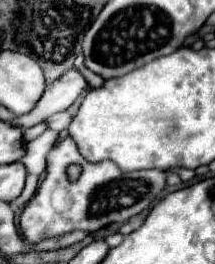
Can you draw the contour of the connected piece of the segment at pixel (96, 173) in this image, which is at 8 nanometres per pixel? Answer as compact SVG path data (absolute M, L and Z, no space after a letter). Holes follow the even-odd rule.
M67 135L55 143L55 147L47 155L47 177L33 195L33 199L25 205L21 213L21 229L29 243L39 243L47 237L63 235L75 229L83 229L95 233L111 223L125 223L129 217L141 213L149 205L153 205L155 197L165 189L165 171L149 169L149 171L119 171L119 167L111 161L89 163L77 151L77 145ZM77 163L83 167L81 177L71 183L67 179L67 167Z

